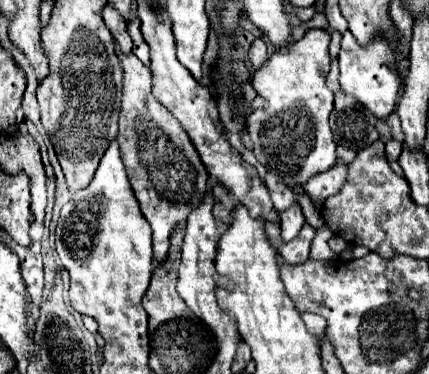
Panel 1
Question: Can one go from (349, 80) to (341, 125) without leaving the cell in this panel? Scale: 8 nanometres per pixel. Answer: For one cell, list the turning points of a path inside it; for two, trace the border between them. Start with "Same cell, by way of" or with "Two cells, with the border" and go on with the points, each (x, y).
Two cells, with the border (337, 57), (339, 59), (340, 88), (349, 97), (356, 99), (357, 103), (360, 103), (366, 110), (369, 110), (377, 118), (377, 121)

